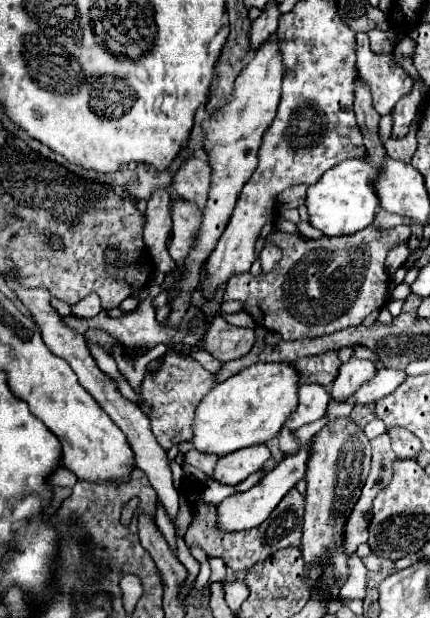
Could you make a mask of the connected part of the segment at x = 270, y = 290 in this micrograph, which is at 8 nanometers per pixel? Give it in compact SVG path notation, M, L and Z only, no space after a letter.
M368 225L358 233L340 235L340 237L322 237L316 241L300 239L298 233L276 232L269 234L266 241L274 242L282 249L282 259L268 273L252 275L240 273L232 275L226 283L226 301L242 301L244 311L266 329L280 333L282 337L320 337L324 333L336 331L336 321L346 321L346 327L360 325L372 311L380 309L388 301L388 275L384 271L384 257L388 249L396 243L406 243L410 237L408 225L396 225L392 229L376 229L376 225Z

